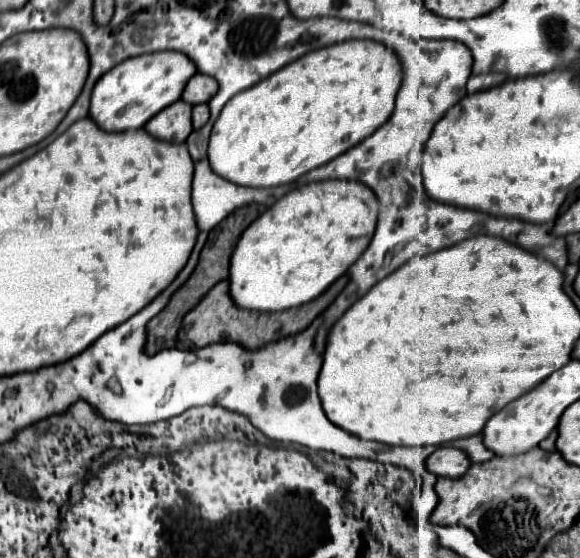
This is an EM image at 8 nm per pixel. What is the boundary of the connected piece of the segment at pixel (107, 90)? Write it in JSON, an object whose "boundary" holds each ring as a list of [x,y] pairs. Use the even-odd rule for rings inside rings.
{"boundary":[[[173,50],[127,58],[127,62],[113,66],[113,70],[103,74],[95,84],[89,116],[107,132],[143,128],[157,112],[181,98],[185,84],[195,72],[195,62],[185,54],[175,54]]]}

